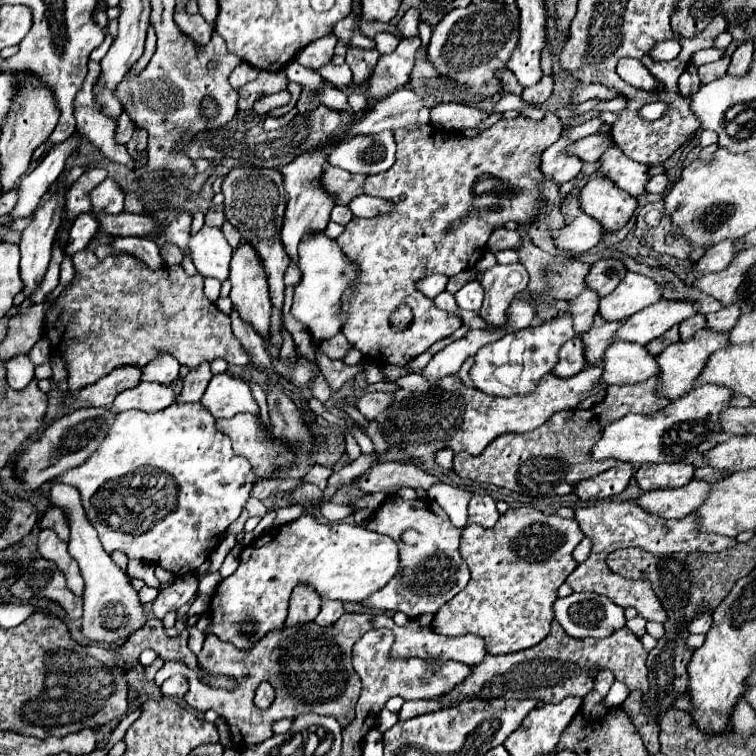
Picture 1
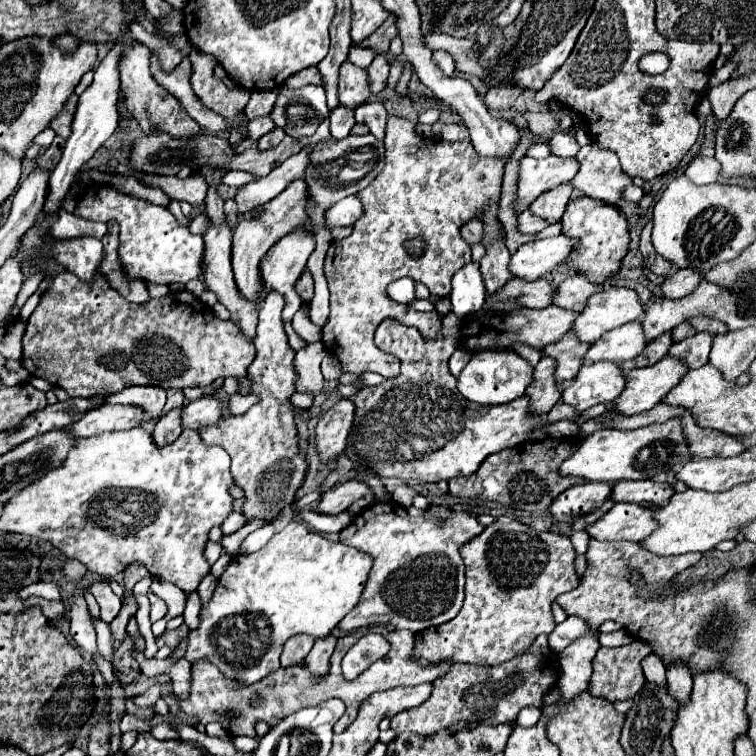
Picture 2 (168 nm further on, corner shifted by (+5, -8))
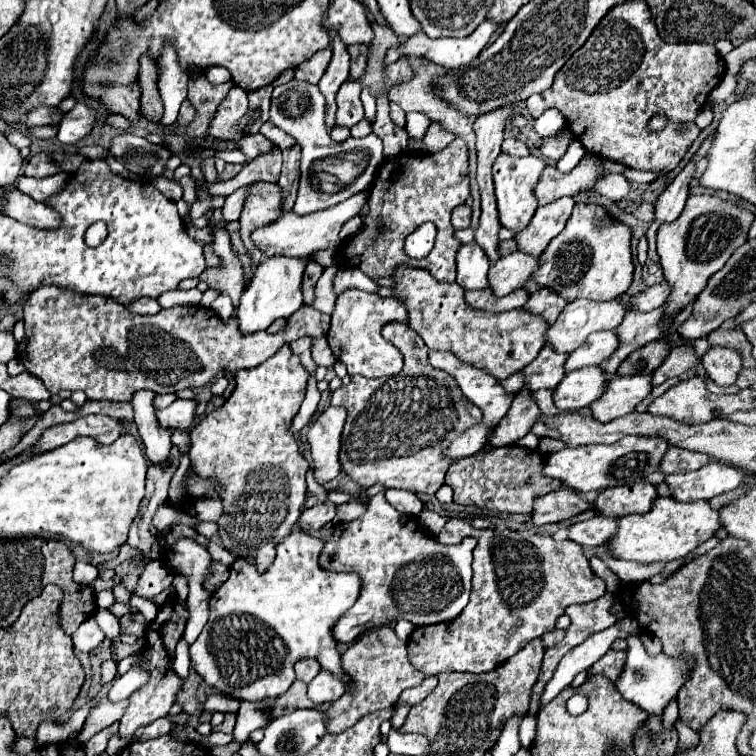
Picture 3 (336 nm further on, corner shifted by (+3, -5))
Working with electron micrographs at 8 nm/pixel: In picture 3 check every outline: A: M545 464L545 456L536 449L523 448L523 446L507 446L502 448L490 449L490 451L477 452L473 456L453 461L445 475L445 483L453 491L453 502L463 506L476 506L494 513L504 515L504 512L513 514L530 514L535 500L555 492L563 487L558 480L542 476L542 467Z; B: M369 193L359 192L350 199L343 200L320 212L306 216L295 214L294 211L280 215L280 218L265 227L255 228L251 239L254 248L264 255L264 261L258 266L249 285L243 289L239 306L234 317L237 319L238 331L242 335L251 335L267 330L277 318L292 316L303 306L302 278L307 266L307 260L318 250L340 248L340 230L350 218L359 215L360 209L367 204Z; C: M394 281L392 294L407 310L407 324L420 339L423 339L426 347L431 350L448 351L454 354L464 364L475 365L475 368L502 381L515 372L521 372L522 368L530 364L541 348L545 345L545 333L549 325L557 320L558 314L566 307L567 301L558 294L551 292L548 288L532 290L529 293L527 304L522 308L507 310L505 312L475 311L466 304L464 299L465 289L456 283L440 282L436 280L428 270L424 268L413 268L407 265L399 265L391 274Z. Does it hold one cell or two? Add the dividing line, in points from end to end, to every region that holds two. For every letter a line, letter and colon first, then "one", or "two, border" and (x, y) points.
A: one
B: two, border (265, 257), (283, 255), (305, 259)
C: two, border (521, 309), (539, 315), (549, 324)

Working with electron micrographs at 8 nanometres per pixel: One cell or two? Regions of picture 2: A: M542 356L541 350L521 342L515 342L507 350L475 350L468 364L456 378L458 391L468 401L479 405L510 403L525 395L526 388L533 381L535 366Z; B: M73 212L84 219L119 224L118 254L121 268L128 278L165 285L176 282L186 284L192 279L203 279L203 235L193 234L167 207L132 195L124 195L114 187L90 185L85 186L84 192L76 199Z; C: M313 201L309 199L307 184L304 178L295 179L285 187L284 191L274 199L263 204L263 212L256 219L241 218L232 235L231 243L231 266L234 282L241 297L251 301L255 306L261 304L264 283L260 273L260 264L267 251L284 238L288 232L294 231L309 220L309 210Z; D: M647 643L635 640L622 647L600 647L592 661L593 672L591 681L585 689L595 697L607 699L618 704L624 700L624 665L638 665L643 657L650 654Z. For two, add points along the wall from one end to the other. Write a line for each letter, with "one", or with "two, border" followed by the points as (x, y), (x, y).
A: two, border (510, 348), (522, 357), (534, 367)
B: one
C: one
D: one

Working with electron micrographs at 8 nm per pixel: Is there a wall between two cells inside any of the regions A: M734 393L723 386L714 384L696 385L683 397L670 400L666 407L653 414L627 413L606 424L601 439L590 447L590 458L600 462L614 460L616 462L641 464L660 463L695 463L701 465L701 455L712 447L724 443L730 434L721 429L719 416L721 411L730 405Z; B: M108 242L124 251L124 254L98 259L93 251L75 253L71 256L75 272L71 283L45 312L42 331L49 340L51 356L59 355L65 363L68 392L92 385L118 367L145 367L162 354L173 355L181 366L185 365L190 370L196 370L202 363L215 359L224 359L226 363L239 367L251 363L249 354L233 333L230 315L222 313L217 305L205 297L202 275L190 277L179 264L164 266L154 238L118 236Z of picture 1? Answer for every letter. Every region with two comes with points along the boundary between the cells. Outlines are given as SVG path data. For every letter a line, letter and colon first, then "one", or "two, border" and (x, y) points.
A: one
B: two, border (124, 253), (136, 256), (150, 270), (157, 270), (164, 266)

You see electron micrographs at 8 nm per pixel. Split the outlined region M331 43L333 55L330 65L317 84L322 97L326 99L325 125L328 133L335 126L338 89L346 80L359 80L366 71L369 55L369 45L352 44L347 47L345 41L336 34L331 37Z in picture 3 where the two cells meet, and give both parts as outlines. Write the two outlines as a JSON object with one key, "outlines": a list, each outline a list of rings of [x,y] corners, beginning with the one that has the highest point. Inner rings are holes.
{"outlines":[[[[336,34],[331,37],[333,55],[328,69],[323,73],[322,79],[318,81],[318,88],[323,98],[326,99],[326,129],[328,133],[335,126],[337,111],[336,96],[338,89],[349,78],[350,53],[347,52],[345,41]]],[[[352,44],[347,47],[347,52],[350,53],[349,78],[347,80],[359,80],[366,71],[369,45]]]]}

